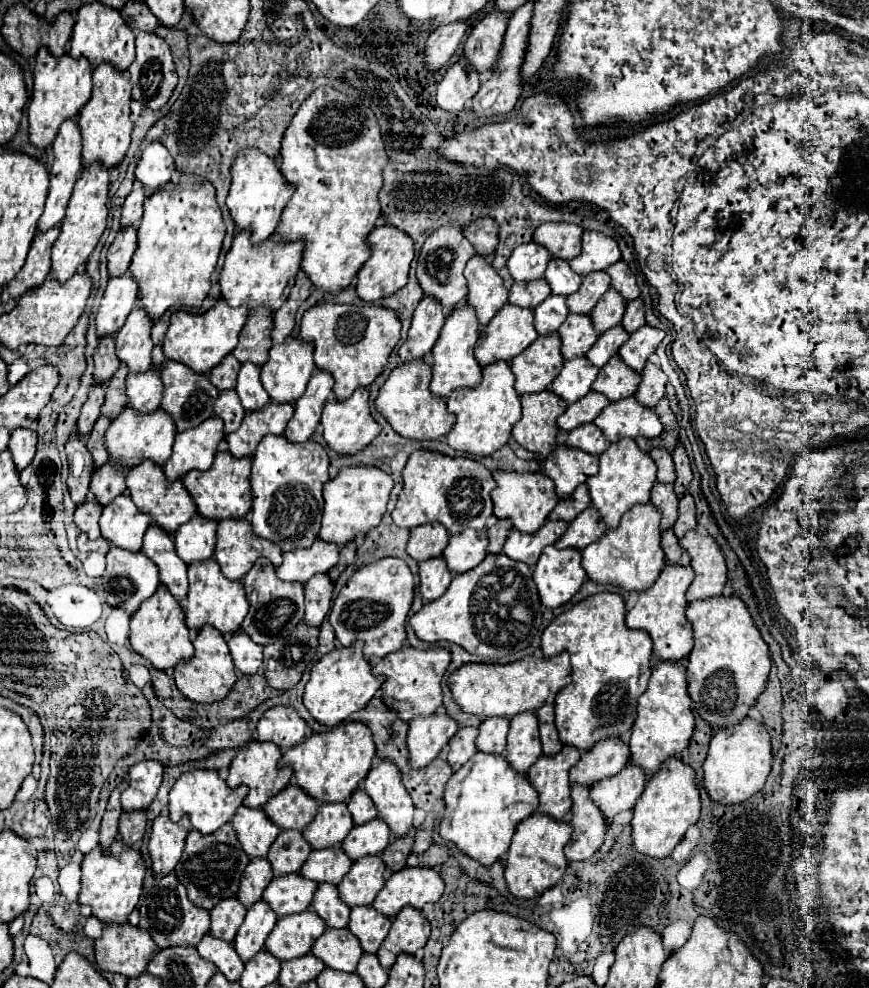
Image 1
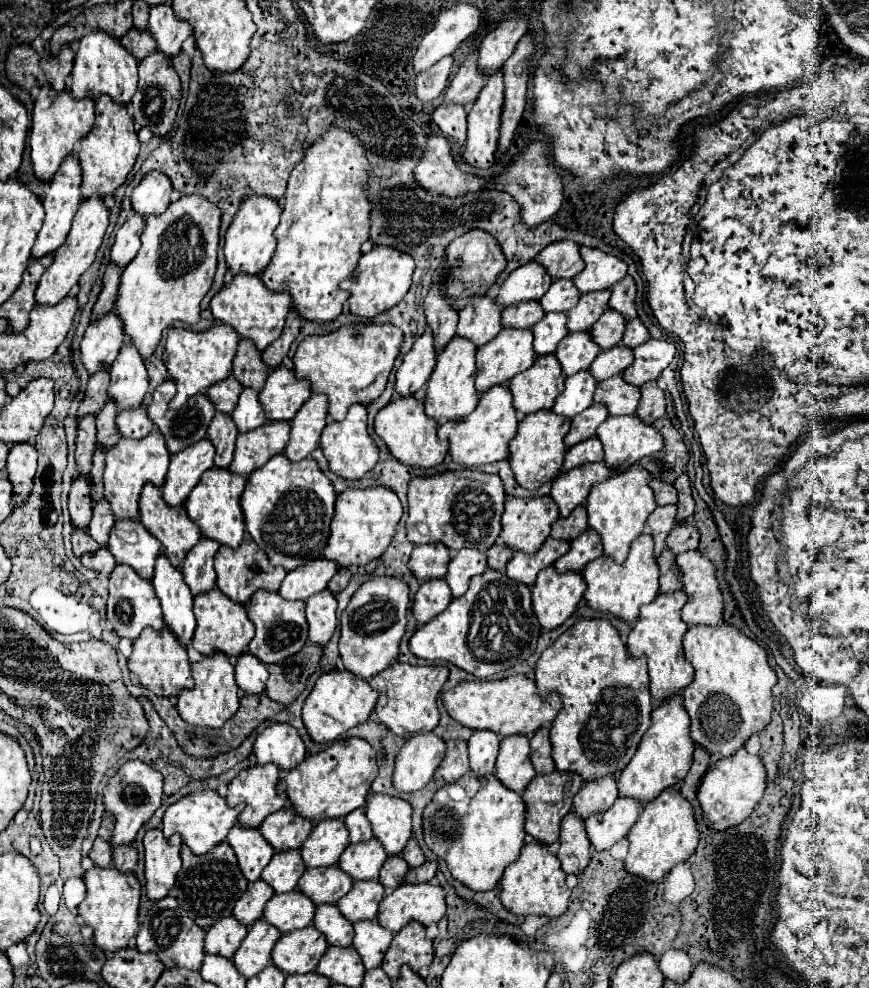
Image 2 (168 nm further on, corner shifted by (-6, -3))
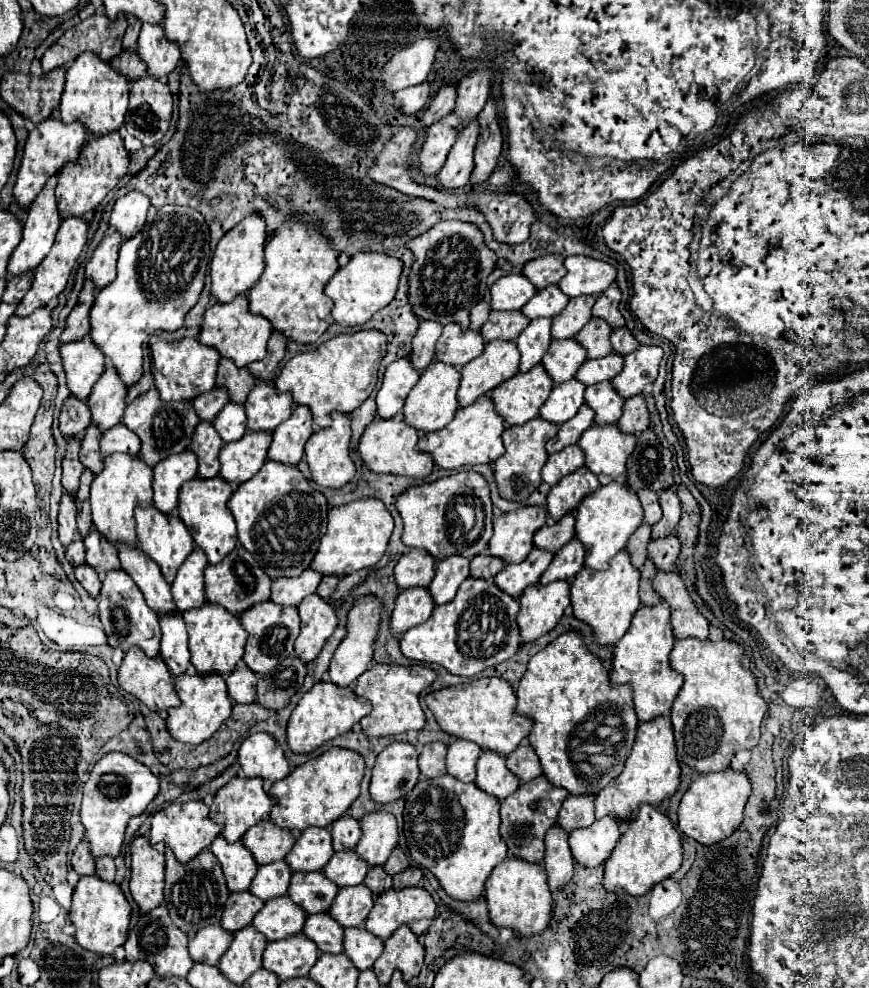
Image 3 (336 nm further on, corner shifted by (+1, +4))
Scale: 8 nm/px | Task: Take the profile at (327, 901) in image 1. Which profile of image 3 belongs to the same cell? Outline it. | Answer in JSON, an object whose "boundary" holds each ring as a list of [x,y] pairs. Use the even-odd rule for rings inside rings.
{"boundary":[[[326,911],[308,915],[302,933],[310,937],[322,953],[340,953],[344,949],[344,929]]]}

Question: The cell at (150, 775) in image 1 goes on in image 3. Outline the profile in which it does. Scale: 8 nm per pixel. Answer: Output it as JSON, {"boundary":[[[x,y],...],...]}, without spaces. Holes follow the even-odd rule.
{"boundary":[[[108,753],[92,769],[90,779],[84,785],[82,799],[82,825],[86,827],[86,841],[92,845],[94,857],[116,857],[122,851],[124,831],[128,819],[140,815],[158,793],[158,777],[140,761],[126,753]]]}

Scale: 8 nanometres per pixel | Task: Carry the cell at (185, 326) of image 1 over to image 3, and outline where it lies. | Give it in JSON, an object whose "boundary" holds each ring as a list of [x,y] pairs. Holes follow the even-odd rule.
{"boundary":[[[158,335],[150,337],[150,351],[152,351],[152,373],[154,373],[154,387],[160,391],[162,401],[184,401],[194,399],[206,391],[210,391],[216,383],[216,367],[220,355],[216,349],[202,345],[198,339],[188,337],[180,341],[164,341]]]}

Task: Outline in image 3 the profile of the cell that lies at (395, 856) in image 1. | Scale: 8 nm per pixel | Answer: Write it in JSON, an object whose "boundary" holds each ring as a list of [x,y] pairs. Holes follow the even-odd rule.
{"boundary":[[[376,865],[376,867],[372,867],[372,869],[368,871],[368,875],[366,875],[366,879],[364,879],[364,885],[370,887],[372,893],[380,895],[380,893],[384,893],[384,891],[388,891],[388,889],[392,887],[392,875],[388,875],[388,873],[384,871],[384,867]]]}

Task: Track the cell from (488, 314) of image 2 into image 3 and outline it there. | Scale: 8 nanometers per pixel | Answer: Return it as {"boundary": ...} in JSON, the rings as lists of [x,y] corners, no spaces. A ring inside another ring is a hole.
{"boundary":[[[448,323],[436,343],[436,359],[456,367],[466,365],[484,351],[484,339],[478,329],[462,331],[458,323]]]}

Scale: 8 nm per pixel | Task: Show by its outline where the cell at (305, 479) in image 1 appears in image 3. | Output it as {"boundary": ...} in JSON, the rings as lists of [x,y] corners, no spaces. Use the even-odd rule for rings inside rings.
{"boundary":[[[266,459],[262,469],[232,493],[228,509],[238,525],[238,541],[272,579],[298,577],[308,569],[326,533],[326,497],[312,489],[312,483],[302,475],[298,465]]]}

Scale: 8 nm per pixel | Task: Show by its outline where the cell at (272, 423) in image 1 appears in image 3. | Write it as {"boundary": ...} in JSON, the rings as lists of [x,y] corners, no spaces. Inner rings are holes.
{"boundary":[[[248,431],[242,439],[226,443],[220,451],[220,477],[232,485],[240,485],[256,475],[266,461],[266,453],[272,443],[268,431]]]}

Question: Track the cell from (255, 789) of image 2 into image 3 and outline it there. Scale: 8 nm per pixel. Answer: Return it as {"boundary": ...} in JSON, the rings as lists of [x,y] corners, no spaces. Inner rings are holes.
{"boundary":[[[234,777],[224,787],[218,789],[218,793],[214,795],[214,803],[210,807],[210,813],[212,813],[214,821],[220,821],[224,825],[222,835],[228,841],[238,841],[238,839],[242,839],[242,835],[252,825],[256,825],[258,821],[268,817],[272,805],[274,805],[274,801],[264,791],[264,779],[262,777]]]}

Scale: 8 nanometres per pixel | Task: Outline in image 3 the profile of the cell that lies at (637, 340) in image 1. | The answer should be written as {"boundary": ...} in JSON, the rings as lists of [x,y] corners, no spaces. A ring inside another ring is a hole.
{"boundary":[[[640,345],[636,351],[624,355],[624,369],[612,379],[614,389],[624,399],[642,393],[642,389],[656,379],[662,357],[664,349],[654,345]]]}

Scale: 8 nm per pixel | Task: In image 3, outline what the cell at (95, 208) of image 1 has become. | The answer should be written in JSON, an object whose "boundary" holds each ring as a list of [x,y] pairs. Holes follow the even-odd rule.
{"boundary":[[[68,217],[60,223],[60,229],[58,229],[58,235],[56,235],[56,241],[50,249],[50,253],[44,257],[44,261],[34,269],[34,281],[32,281],[32,287],[30,291],[24,295],[24,299],[20,301],[18,309],[16,309],[16,315],[24,317],[24,315],[30,315],[34,309],[46,305],[52,297],[60,295],[68,283],[68,277],[70,277],[70,271],[76,263],[76,259],[80,257],[84,245],[86,245],[86,239],[88,239],[88,221],[84,217]]]}

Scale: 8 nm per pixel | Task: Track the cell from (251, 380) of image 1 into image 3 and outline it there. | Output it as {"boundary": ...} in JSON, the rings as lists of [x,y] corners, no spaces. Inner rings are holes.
{"boundary":[[[228,403],[212,421],[224,443],[238,441],[246,433],[246,409],[242,403]]]}

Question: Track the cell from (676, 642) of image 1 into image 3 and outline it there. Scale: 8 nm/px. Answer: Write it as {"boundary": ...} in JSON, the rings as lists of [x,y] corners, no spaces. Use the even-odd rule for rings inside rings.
{"boundary":[[[666,601],[646,607],[642,605],[632,617],[632,625],[626,635],[614,645],[612,657],[612,683],[632,683],[634,687],[634,709],[638,721],[652,721],[658,715],[666,715],[672,709],[672,701],[682,687],[682,677],[670,667],[670,651],[674,647],[674,633],[670,623],[670,609]]]}

